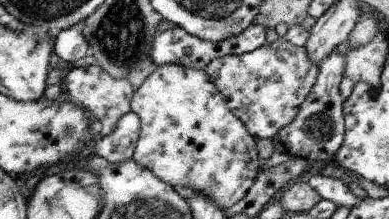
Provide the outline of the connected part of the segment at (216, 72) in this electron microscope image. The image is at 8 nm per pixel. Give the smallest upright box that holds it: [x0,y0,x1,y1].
[204,38,318,139]

